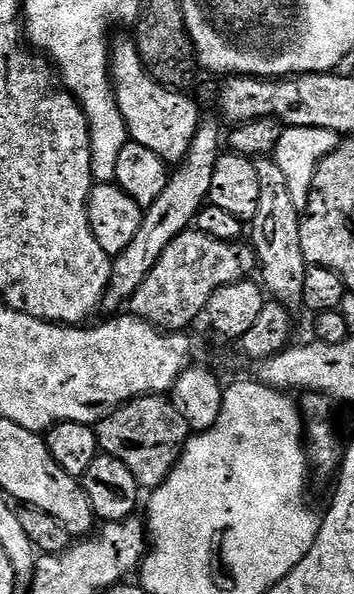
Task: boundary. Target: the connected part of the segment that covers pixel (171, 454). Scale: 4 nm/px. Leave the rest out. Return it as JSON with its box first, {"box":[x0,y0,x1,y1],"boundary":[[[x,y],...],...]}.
{"box":[97,394,192,489],"boundary":[[[166,394],[141,395],[130,399],[118,409],[104,417],[97,425],[99,450],[112,455],[129,467],[129,472],[140,488],[154,489],[169,477],[183,455],[183,447],[192,434],[191,426],[181,417],[174,402]]]}

